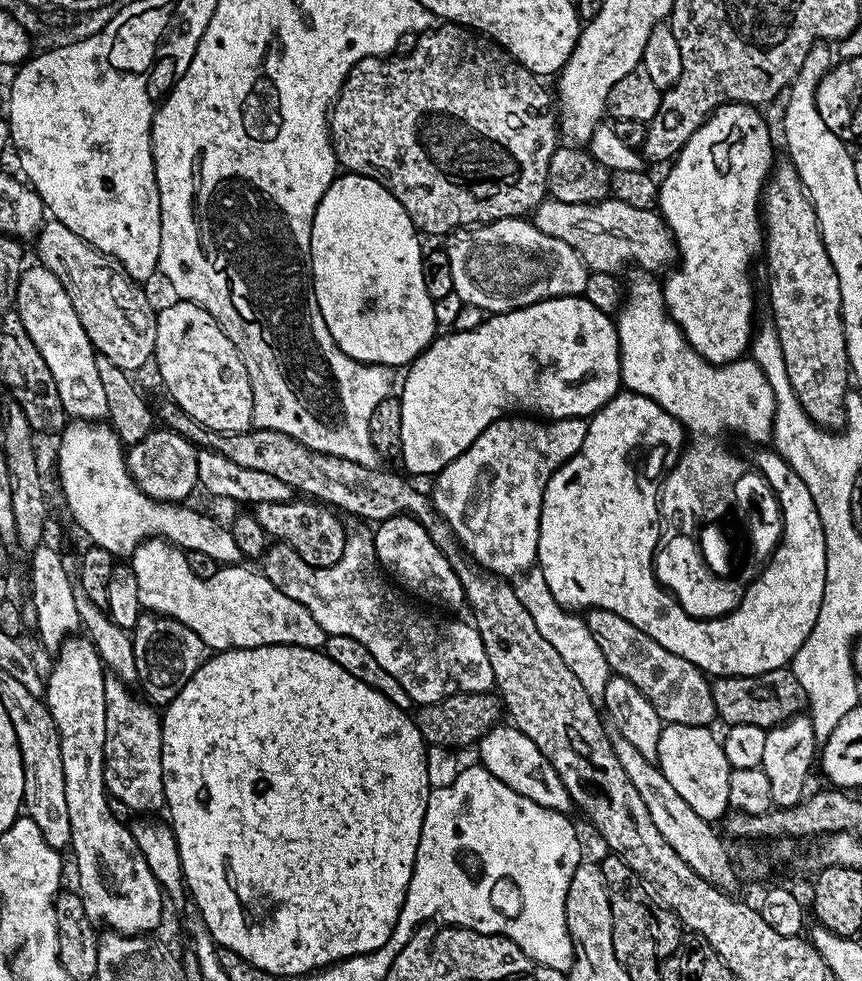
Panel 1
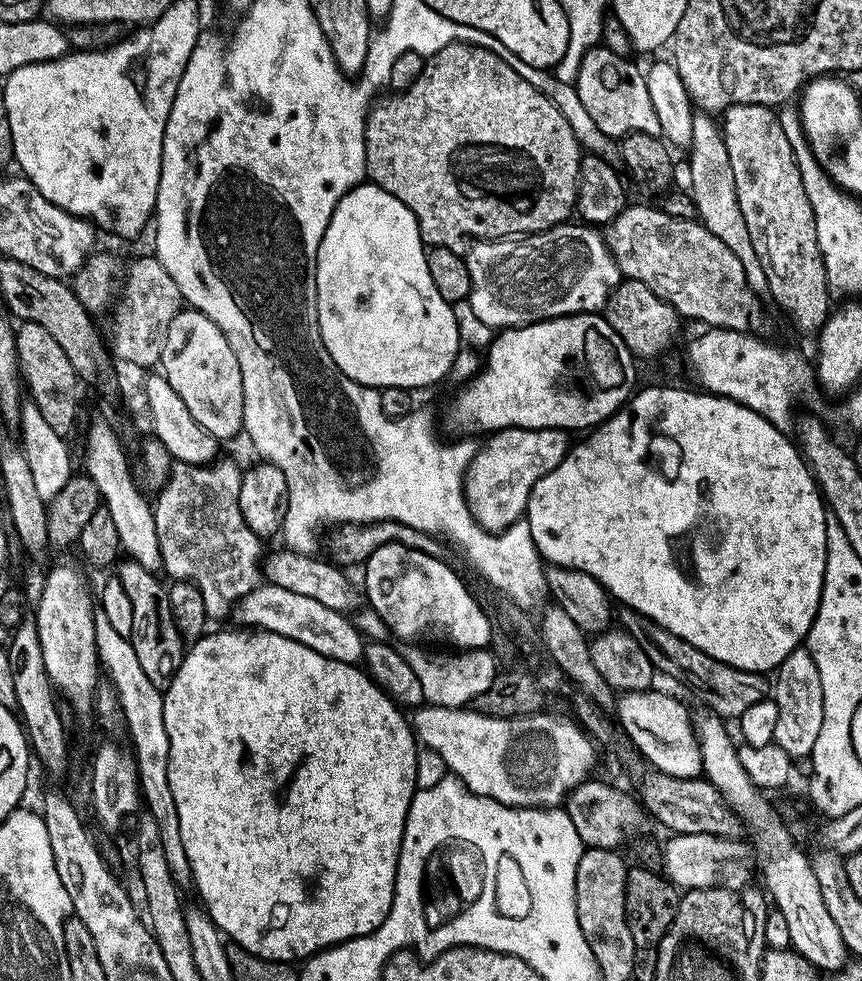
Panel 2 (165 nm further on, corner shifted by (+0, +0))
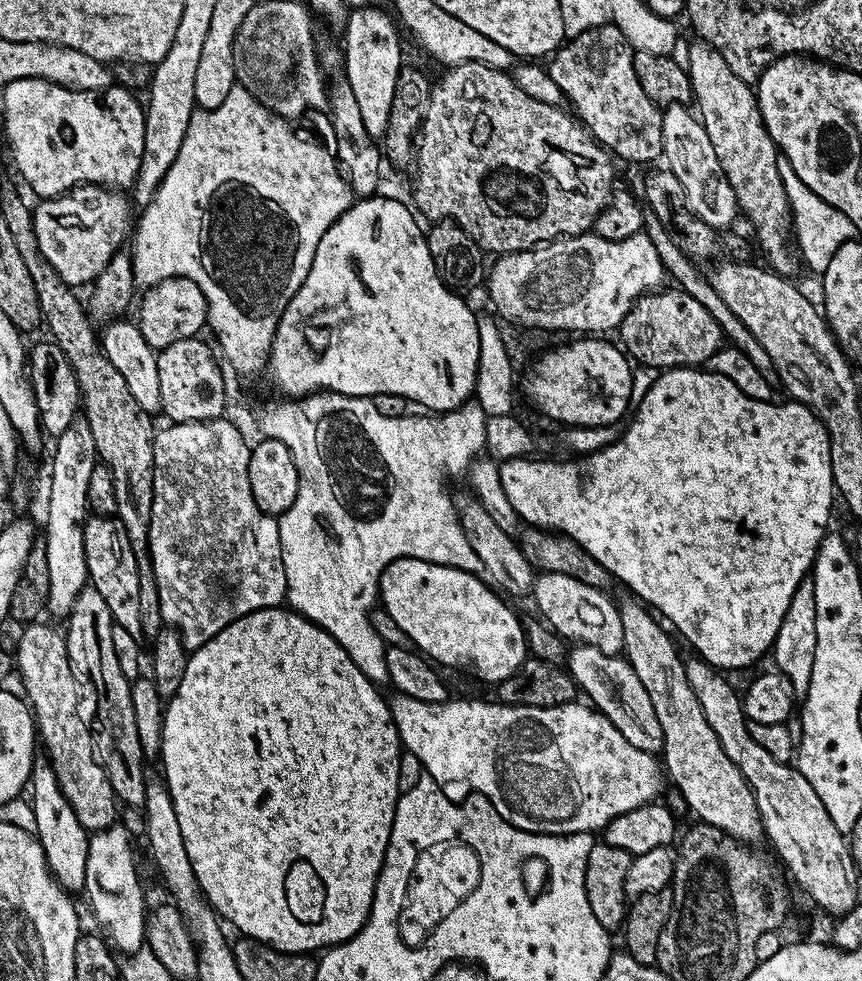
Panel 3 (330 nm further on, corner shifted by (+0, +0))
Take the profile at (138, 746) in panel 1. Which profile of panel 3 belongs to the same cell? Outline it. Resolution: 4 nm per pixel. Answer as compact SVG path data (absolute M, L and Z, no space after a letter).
M120 822L93 832L88 838L86 854L86 882L82 889L88 895L88 904L101 924L103 935L110 941L117 953L134 953L145 947L144 888L140 885L140 876L136 873L136 856L132 853L134 837L123 828Z

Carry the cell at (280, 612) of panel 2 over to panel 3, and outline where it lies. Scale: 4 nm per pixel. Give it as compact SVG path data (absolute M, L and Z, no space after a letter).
M396 692L387 697L388 709L400 735L403 751L414 754L414 758L418 758L418 762L424 767L425 773L431 776L437 784L441 786L465 784L466 787L472 788L468 790L485 796L494 806L494 810L498 810L498 814L502 814L502 818L513 824L518 830L537 832L543 836L573 836L579 832L596 834L614 818L618 818L643 804L653 803L659 797L656 795L660 792L660 776L662 780L661 761L653 753L635 749L614 728L603 713L593 710L587 703L584 703L584 705L580 704L581 702L573 702L553 708L539 708L538 706L502 704L489 700L455 700L455 698L449 698L443 704L435 704L434 702L418 702L418 698L408 696L405 692Z

